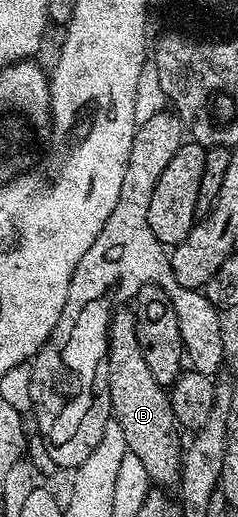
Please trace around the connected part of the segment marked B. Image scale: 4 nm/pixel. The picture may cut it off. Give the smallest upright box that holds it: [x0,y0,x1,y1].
[107,309,183,486]

